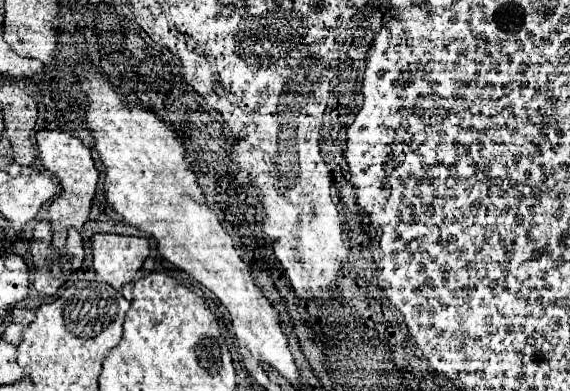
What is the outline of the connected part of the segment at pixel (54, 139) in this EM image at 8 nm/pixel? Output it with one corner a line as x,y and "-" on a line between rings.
37,131
37,149
41,163
55,173
55,177
61,183
59,197
53,199
49,205
49,221
53,225
53,233
67,233
69,227
81,229
89,217
91,203
95,197
95,187
99,181
99,171
93,163
91,151
87,145
83,145
77,137
65,133
65,131

